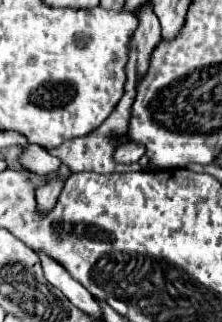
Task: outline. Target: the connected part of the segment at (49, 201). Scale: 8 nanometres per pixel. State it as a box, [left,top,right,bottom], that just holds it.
[36,175,62,215]

